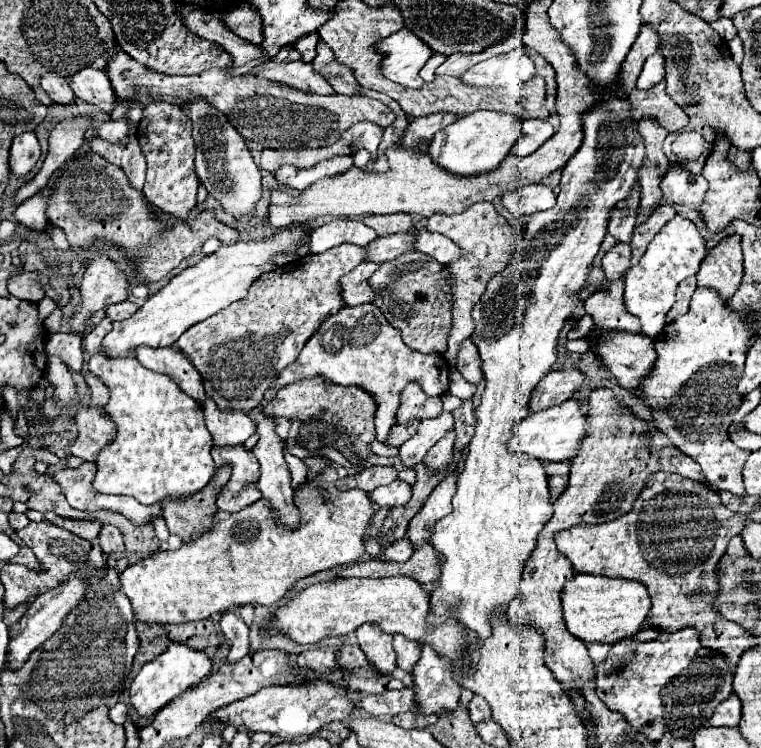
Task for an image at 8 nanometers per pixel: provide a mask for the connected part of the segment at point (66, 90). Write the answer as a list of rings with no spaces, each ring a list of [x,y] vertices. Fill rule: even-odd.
[[[44,74],[42,76],[42,84],[40,84],[46,94],[56,102],[56,104],[62,104],[62,106],[70,106],[76,102],[76,96],[70,88],[70,84],[66,84],[66,80],[58,74]]]

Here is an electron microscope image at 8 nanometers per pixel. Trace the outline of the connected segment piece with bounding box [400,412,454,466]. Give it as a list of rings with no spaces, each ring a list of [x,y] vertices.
[[[442,412],[436,418],[422,420],[418,432],[400,446],[400,458],[406,466],[414,466],[424,460],[426,452],[448,432],[454,428],[454,416],[450,412]]]

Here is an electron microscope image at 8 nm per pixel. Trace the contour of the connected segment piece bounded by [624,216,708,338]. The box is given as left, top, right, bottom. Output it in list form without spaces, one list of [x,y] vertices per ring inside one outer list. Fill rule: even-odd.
[[[674,216],[650,242],[646,254],[642,260],[632,266],[626,274],[626,292],[624,292],[624,304],[626,310],[640,318],[642,332],[650,338],[658,336],[664,328],[664,316],[674,304],[674,294],[678,284],[696,274],[702,258],[706,256],[706,240],[702,238],[698,226],[682,216]]]

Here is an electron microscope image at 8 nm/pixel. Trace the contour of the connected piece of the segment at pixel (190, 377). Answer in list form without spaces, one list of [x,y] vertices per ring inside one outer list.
[[[142,348],[140,354],[136,354],[142,366],[162,372],[170,376],[188,396],[202,402],[204,400],[204,386],[202,376],[196,372],[194,364],[180,352],[172,348]]]

